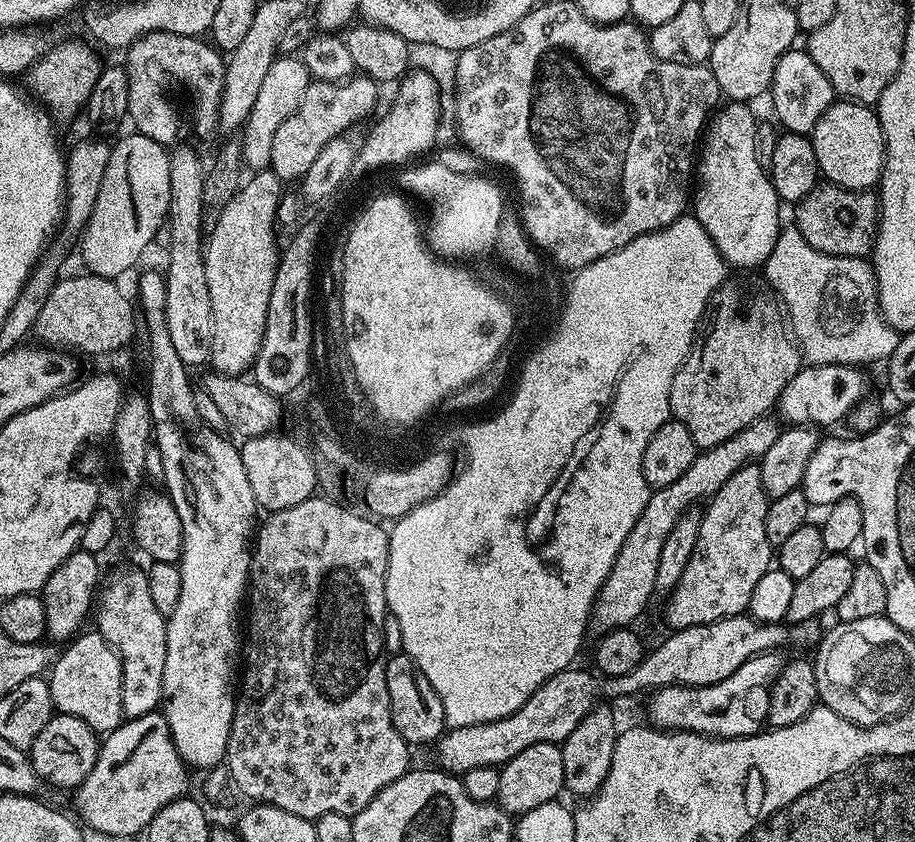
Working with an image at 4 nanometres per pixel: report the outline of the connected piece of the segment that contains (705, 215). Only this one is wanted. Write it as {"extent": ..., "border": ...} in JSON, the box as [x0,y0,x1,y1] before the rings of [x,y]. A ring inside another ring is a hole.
{"extent":[694,102,782,269],"border":[[[728,102],[709,119],[702,136],[702,147],[698,152],[698,179],[694,184],[694,215],[698,222],[710,234],[714,246],[720,251],[725,265],[736,268],[759,269],[770,258],[774,242],[782,227],[780,195],[774,190],[771,175],[762,166],[758,166],[758,153],[754,151],[754,138],[758,119],[744,102]]]}

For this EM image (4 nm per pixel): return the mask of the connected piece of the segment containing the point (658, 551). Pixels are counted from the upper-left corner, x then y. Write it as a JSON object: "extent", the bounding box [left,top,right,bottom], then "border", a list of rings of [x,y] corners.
{"extent":[590,419,782,634],"border":[[[775,419],[773,420],[755,420],[726,442],[703,449],[694,458],[694,462],[690,462],[690,470],[686,470],[682,478],[670,482],[670,486],[655,489],[649,495],[646,510],[642,510],[638,522],[634,524],[634,530],[622,544],[622,550],[618,552],[618,558],[614,560],[614,566],[592,604],[590,628],[593,633],[596,631],[596,634],[603,634],[613,632],[615,628],[635,625],[634,622],[643,614],[648,599],[656,592],[658,558],[662,555],[666,534],[674,530],[674,522],[678,522],[678,518],[684,512],[695,509],[699,500],[704,502],[711,498],[724,485],[726,478],[730,478],[730,474],[734,474],[749,462],[759,461],[760,457],[766,454],[766,450],[774,446],[774,441],[779,438],[782,428]]]}

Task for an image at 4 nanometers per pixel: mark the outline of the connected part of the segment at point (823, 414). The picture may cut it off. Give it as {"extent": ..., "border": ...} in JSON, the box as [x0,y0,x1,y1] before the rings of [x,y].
{"extent":[778,364,869,426],"border":[[[813,364],[801,366],[786,382],[778,401],[779,419],[788,426],[836,424],[869,395],[868,376],[863,367],[850,364]]]}

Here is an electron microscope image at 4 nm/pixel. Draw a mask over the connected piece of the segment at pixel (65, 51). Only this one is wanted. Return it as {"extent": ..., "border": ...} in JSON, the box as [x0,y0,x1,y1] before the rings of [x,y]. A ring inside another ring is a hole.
{"extent":[26,44,102,121],"border":[[[64,44],[61,48],[49,47],[26,73],[27,91],[57,121],[68,120],[79,112],[81,115],[82,109],[90,98],[90,90],[94,90],[94,82],[98,82],[102,61],[96,57],[98,52],[95,47],[87,47],[83,48],[80,44]]]}

